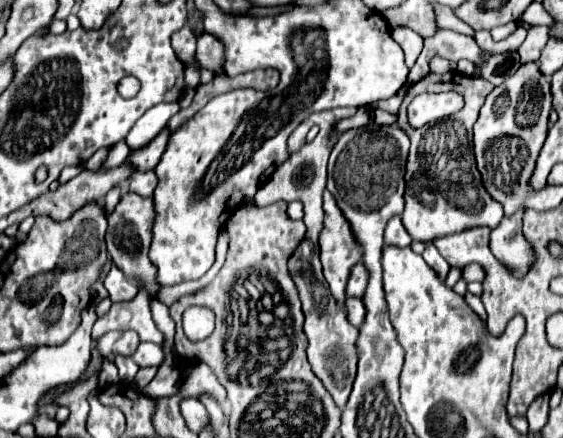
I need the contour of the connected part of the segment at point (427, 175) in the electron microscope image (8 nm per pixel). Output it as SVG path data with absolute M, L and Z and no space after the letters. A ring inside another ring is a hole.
M449 72L445 76L427 74L417 84L435 84L433 88L435 92L457 92L465 98L465 106L451 118L415 130L407 122L407 106L415 98L415 84L409 86L401 102L397 126L401 130L405 128L411 140L411 152L409 152L407 174L405 174L407 180L405 212L401 214L405 230L413 240L431 242L433 238L455 234L473 226L497 228L503 218L503 208L485 192L481 184L481 176L477 172L475 156L473 156L473 130L471 130L471 126L477 120L479 108L485 102L485 96L493 90L493 84L477 76L471 78L461 76L459 72Z

